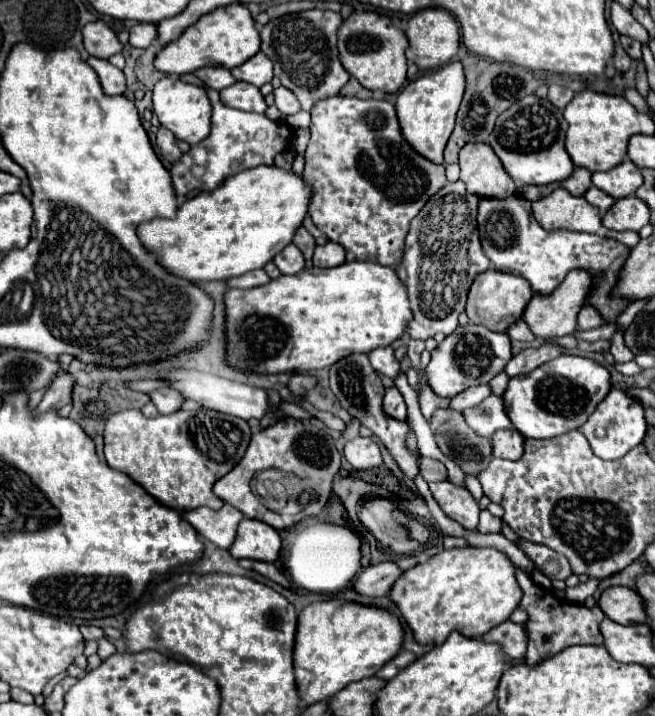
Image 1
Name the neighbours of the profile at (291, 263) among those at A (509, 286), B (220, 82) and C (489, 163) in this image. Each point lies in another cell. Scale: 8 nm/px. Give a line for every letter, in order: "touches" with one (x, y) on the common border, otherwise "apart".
A: apart
B: apart
C: apart

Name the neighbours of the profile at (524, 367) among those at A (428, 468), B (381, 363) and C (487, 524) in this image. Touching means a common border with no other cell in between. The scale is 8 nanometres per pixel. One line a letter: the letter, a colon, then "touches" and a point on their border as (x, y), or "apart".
A: apart
B: apart
C: apart

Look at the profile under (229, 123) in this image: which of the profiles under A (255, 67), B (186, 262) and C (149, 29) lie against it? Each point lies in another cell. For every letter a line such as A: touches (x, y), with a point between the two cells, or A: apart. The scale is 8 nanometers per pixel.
A: apart
B: touches (235, 174)
C: apart

